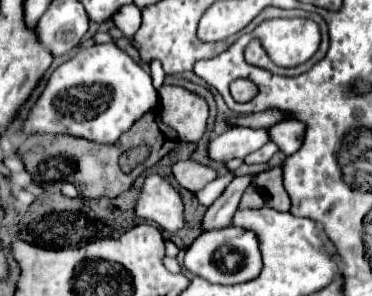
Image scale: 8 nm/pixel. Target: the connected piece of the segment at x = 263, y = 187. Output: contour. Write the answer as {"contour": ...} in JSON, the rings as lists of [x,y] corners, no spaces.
{"contour":[[[280,167],[266,169],[258,173],[250,187],[244,191],[242,201],[238,205],[240,209],[260,209],[260,207],[272,207],[276,211],[288,211],[290,199],[286,197],[286,191],[282,187],[282,171]]]}

